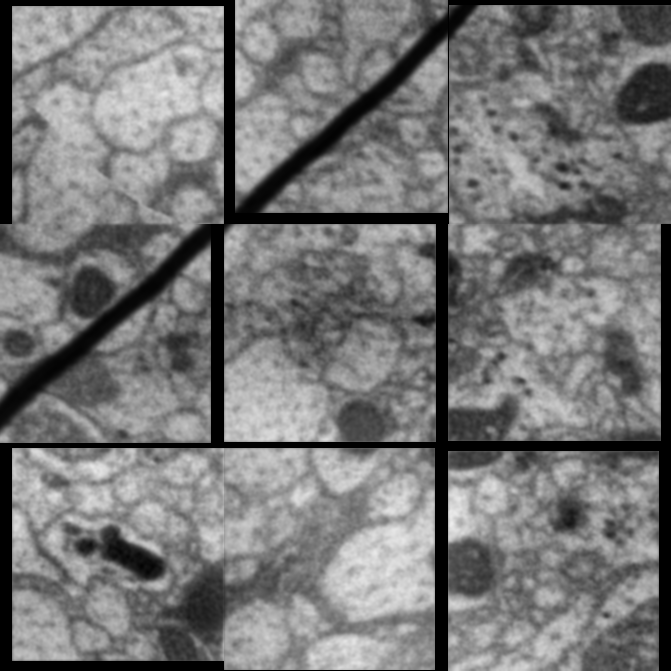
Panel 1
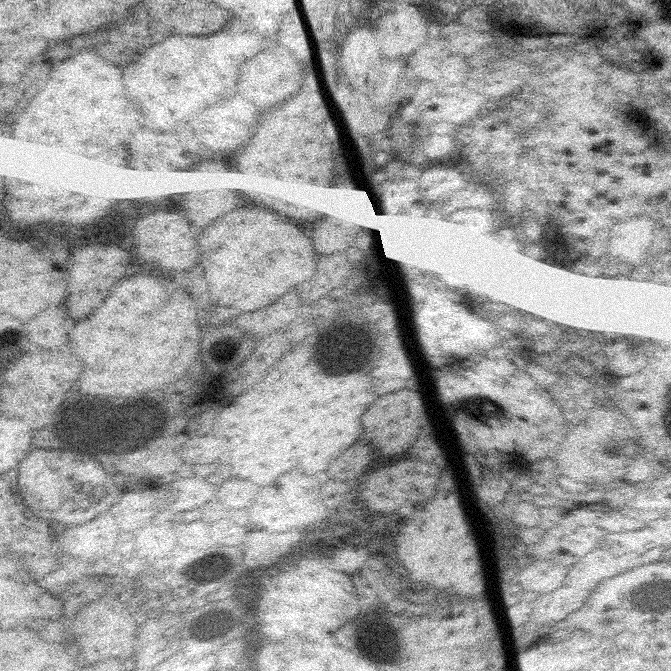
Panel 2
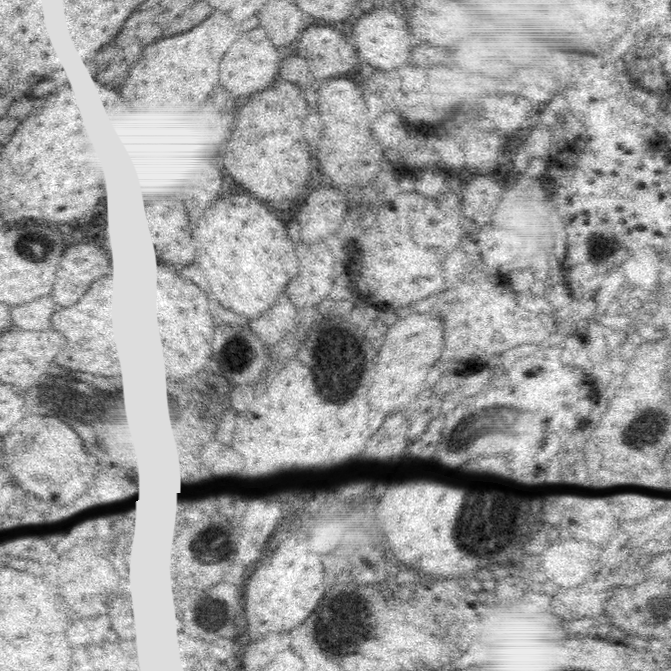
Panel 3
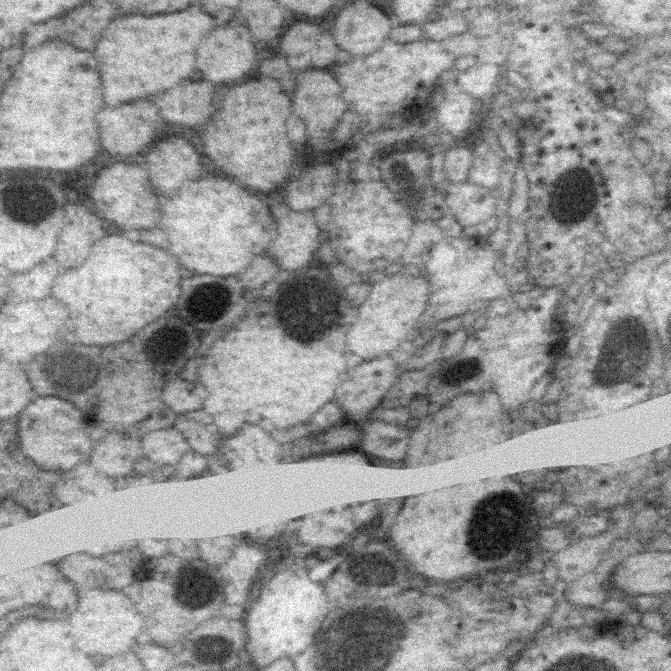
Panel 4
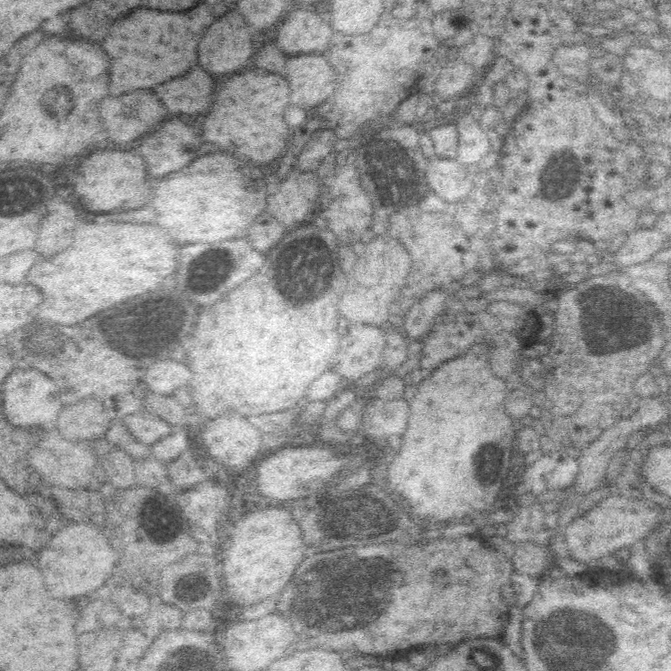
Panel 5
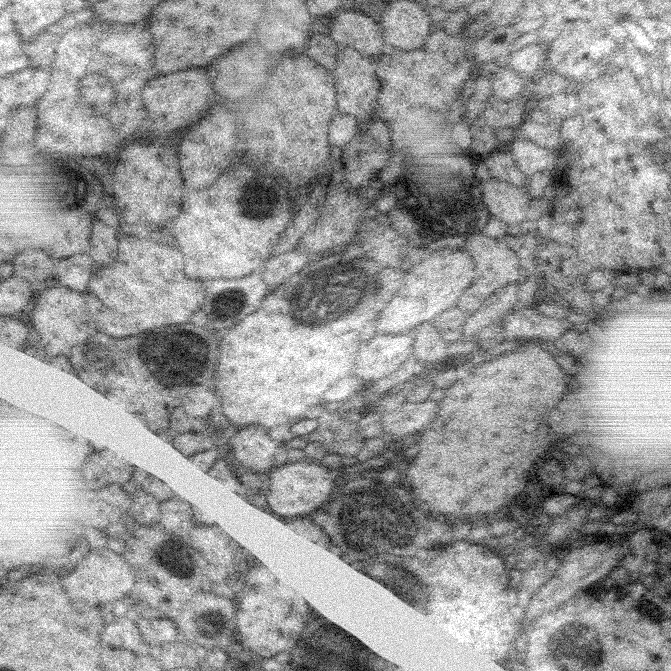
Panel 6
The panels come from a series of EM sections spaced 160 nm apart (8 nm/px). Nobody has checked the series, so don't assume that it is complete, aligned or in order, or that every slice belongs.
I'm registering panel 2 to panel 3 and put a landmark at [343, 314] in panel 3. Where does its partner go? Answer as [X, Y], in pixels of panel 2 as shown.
[353, 304]

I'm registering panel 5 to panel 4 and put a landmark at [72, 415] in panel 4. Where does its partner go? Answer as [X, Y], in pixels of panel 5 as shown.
[45, 392]

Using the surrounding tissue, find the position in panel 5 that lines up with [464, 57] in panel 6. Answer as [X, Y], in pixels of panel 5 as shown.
[422, 31]

